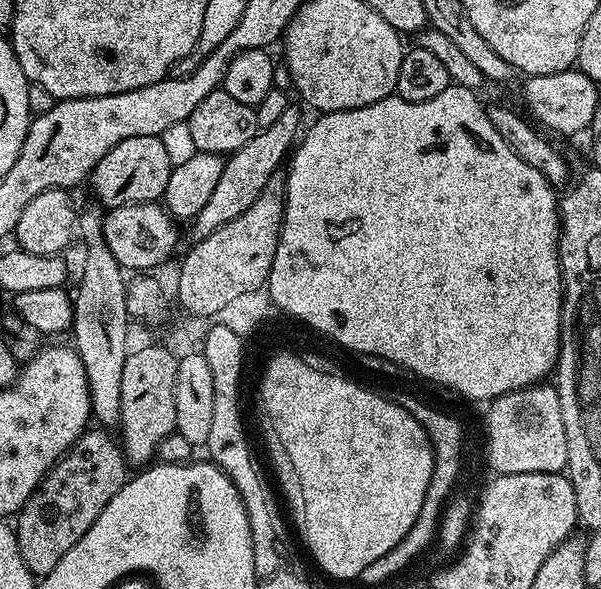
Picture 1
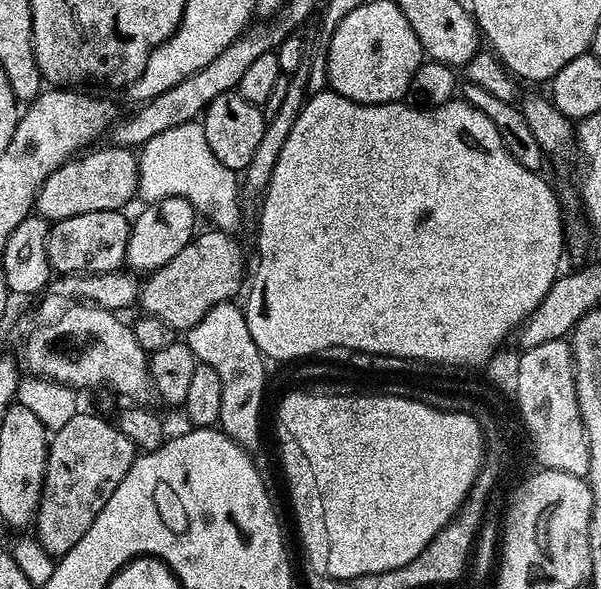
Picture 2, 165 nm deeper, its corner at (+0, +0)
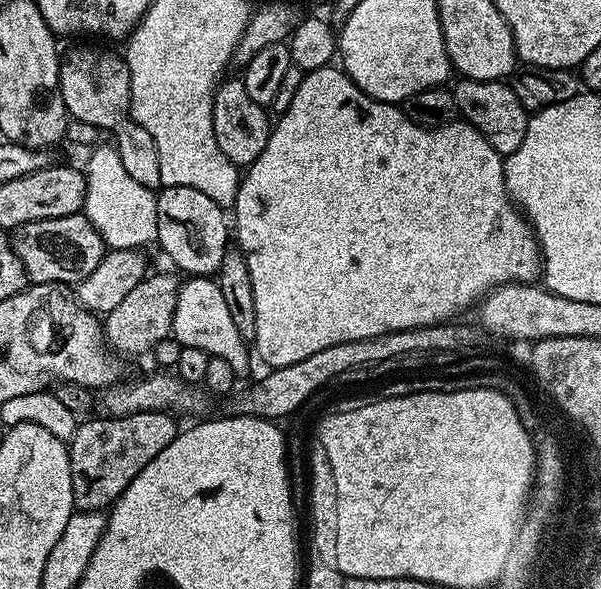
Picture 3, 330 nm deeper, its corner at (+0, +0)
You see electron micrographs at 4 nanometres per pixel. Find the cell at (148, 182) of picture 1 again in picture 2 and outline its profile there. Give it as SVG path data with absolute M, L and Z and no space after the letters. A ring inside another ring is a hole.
M107 147L85 151L54 170L54 174L46 178L46 182L40 187L40 193L36 195L35 211L45 220L55 222L98 210L114 212L123 209L123 204L130 203L140 184L137 153L131 148Z

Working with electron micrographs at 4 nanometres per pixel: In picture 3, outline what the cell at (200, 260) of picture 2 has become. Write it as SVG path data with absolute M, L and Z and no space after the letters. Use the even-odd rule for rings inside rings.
M171 271L168 272L160 272L157 276L145 275L144 280L138 282L138 286L134 286L126 298L122 298L121 304L114 306L114 310L103 317L104 338L108 341L109 348L121 357L147 357L152 348L158 346L158 342L172 336L174 306L180 289L178 280L171 276Z

